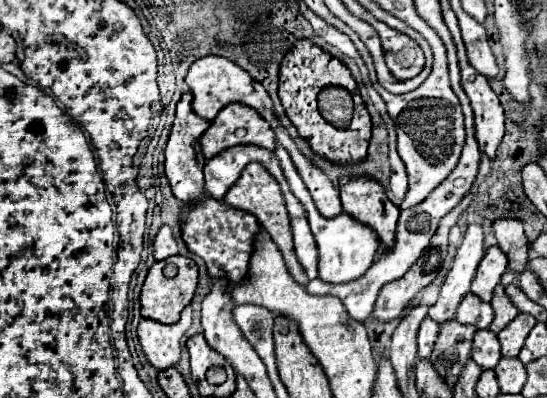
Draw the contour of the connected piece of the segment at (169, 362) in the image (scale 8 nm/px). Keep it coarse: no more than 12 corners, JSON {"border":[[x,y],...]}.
{"border":[[191,306],[177,324],[141,320],[139,342],[155,370],[181,358],[179,338],[191,326]]}

